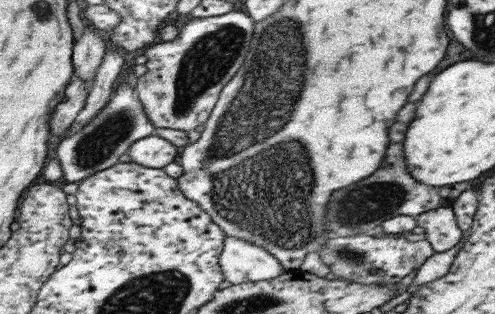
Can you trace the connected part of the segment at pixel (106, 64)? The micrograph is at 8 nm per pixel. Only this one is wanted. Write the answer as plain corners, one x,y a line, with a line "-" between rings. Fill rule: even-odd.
112,49
112,51
106,52
104,61
98,68
95,81
92,83
86,107
76,117
69,135
73,135
76,131
81,131
82,127
94,120
94,117
108,107
108,104
112,101
112,96
114,96
114,85
116,85
118,77
122,75
124,65
126,65
126,59
124,59
124,55
120,51

